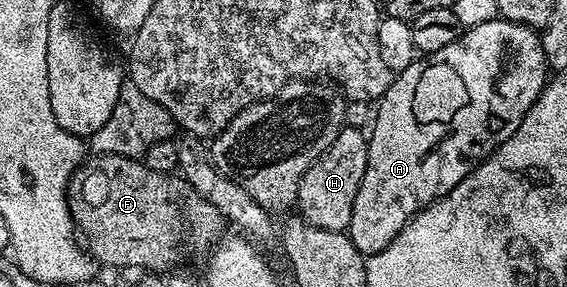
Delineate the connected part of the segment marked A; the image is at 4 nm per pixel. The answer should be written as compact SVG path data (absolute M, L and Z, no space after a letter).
M502 17L485 21L485 25L466 28L463 34L457 37L457 41L453 41L453 45L445 45L445 49L437 49L424 54L422 57L416 58L413 65L409 65L403 71L398 72L387 92L377 103L375 122L369 128L369 138L367 140L365 177L361 177L361 189L357 189L357 201L353 201L353 217L349 217L349 225L346 229L346 234L350 235L353 245L359 252L364 257L375 255L385 245L389 245L393 241L393 237L397 237L397 233L401 233L401 229L405 229L407 222L418 211L424 211L430 203L453 190L472 169L482 163L483 160L488 159L502 143L509 141L509 137L513 137L513 133L517 133L525 113L529 113L529 109L537 101L537 97L548 82L547 58L543 52L540 32L536 28L526 27Z

